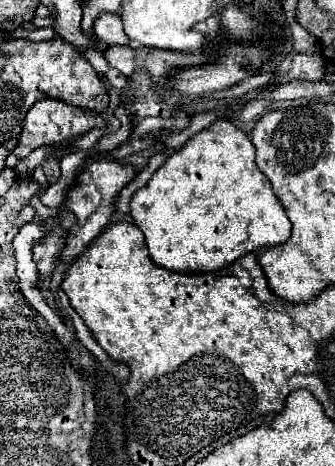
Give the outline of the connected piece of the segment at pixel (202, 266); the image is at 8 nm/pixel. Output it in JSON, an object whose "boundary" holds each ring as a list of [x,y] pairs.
{"boundary":[[[215,121],[209,129],[203,129],[191,137],[178,151],[166,159],[165,163],[153,174],[143,189],[139,189],[139,191],[133,193],[129,205],[131,205],[133,223],[145,235],[145,243],[147,243],[151,261],[155,261],[155,265],[161,265],[161,267],[165,267],[169,271],[175,271],[175,273],[213,273],[213,271],[219,271],[219,269],[231,265],[233,261],[237,261],[239,257],[243,257],[247,253],[259,251],[261,247],[283,245],[289,239],[289,235],[291,235],[291,223],[289,223],[289,219],[287,219],[287,215],[285,215],[279,199],[275,197],[269,179],[255,165],[255,147],[253,147],[253,143],[249,141],[249,137],[243,131],[239,131],[229,121]]]}

